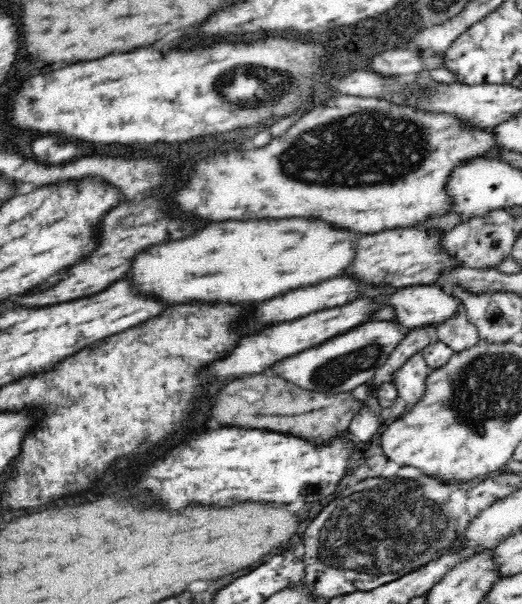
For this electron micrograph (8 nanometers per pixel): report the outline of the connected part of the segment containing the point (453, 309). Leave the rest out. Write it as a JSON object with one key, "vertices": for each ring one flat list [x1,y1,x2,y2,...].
{"vertices":[[434,284,403,287,394,294,378,296,375,299,393,306,397,313,394,321,409,329,437,326,449,321,455,318,460,305,455,297,442,292]]}

